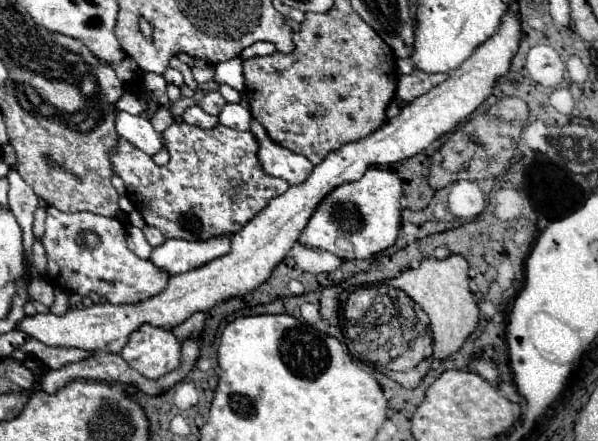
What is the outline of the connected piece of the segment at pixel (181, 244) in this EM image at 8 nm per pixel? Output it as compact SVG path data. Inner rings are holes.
M233 234L213 236L209 240L189 242L189 240L165 240L165 244L153 248L151 262L157 268L167 270L171 276L183 274L205 266L207 262L225 256L231 250Z

